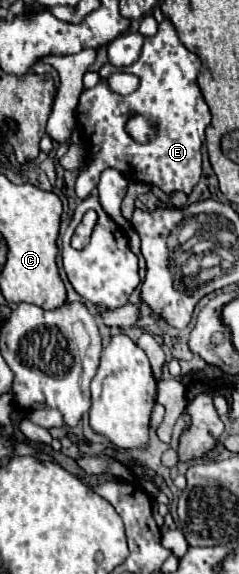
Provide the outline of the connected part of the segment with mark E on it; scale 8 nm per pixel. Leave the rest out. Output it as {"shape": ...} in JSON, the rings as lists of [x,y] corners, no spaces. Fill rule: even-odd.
{"shape":[[[169,20],[159,24],[155,36],[145,38],[141,56],[137,62],[125,68],[115,68],[105,64],[101,76],[111,76],[117,72],[129,72],[139,78],[139,88],[127,96],[121,96],[105,82],[95,88],[83,90],[77,104],[77,126],[83,134],[87,158],[85,166],[77,174],[75,192],[79,198],[87,198],[99,182],[99,174],[105,168],[117,168],[127,180],[145,182],[159,186],[165,194],[181,190],[189,194],[201,178],[201,144],[205,140],[205,130],[211,124],[209,108],[199,92],[197,74],[201,62],[189,52],[177,38],[177,32]],[[131,110],[151,116],[159,126],[159,138],[153,144],[137,144],[126,132],[125,125]]]}

